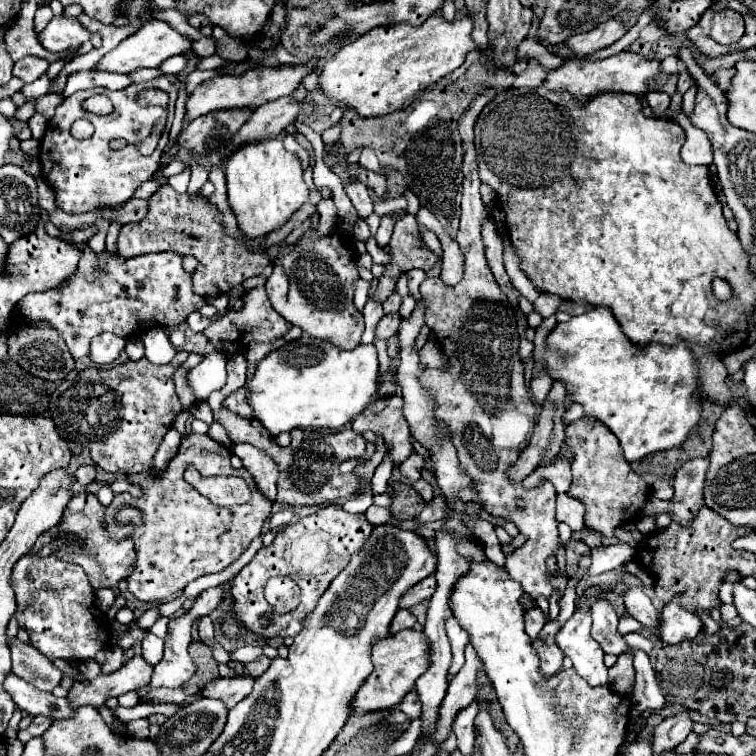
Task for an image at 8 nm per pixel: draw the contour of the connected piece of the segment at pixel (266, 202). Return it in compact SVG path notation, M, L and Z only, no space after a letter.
M275 136L263 142L247 142L237 146L225 160L225 178L229 206L237 216L239 230L247 238L261 238L273 232L277 226L289 220L289 216L307 202L309 190L303 182L301 158L287 152L283 146L283 136Z

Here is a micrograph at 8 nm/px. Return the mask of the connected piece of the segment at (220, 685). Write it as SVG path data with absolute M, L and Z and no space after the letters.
M217 678L215 682L209 682L203 688L203 696L207 698L221 698L227 708L233 708L239 700L243 700L247 694L251 694L255 684L255 678Z

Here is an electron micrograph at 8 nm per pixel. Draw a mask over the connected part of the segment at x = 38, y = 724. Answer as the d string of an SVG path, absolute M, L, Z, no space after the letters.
M35 716L25 730L19 730L19 740L21 740L23 744L27 744L31 738L41 736L51 724L53 724L53 722L51 722L49 718L45 718L45 716Z

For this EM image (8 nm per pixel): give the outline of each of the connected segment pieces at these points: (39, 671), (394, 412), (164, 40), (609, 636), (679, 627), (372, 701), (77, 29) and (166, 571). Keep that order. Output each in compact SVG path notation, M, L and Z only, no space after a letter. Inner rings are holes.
M17 636L7 644L13 656L13 672L19 678L31 682L43 692L51 692L61 682L63 672L57 670L39 650L35 650L35 646L21 642Z
M399 394L385 400L375 400L353 420L355 432L375 432L383 438L387 448L385 454L395 464L401 464L413 454L409 426L403 416L403 405L403 398Z
M151 18L147 24L143 24L133 36L125 38L115 50L107 52L99 64L95 66L97 70L105 70L105 72L119 72L119 74L129 74L133 70L141 70L141 68L157 68L161 66L161 62L165 62L167 58L175 56L175 54L183 54L187 50L191 50L193 40L179 34L175 28L171 28L167 22L155 20Z
M597 596L591 602L591 614L593 614L593 628L591 628L591 636L599 642L599 646L603 648L605 654L623 654L627 650L631 650L623 636L617 632L617 612L615 606L603 598Z
M675 594L661 612L661 640L667 644L679 644L691 640L701 630L701 620L681 606L681 594Z
M401 630L395 636L387 636L373 646L373 674L371 678L365 680L365 684L359 688L355 702L353 702L353 712L371 712L371 710L385 710L397 706L405 694L409 694L415 688L415 680L425 674L429 666L429 644L427 636L421 630Z
M53 16L47 28L41 32L39 42L49 52L65 52L77 50L81 44L91 40L91 32L73 16Z
M187 434L181 440L179 452L169 462L167 470L157 480L147 480L143 474L129 476L129 480L143 488L143 498L133 498L131 494L117 494L113 502L107 506L105 512L105 528L111 534L111 538L125 538L133 534L135 550L137 550L137 564L129 580L129 590L135 598L145 602L165 602L165 598L175 596L181 592L189 582L205 576L223 572L227 566L231 566L257 538L263 530L265 520L271 514L271 500L263 496L263 492L257 488L251 474L241 468L233 470L229 464L231 450L213 442L207 434ZM187 464L193 464L201 476L241 476L247 480L249 488L253 490L251 502L243 506L223 508L215 506L209 498L201 496L195 486L187 484L183 480L183 472ZM123 506L133 506L143 514L141 524L121 524L117 522L117 514Z

